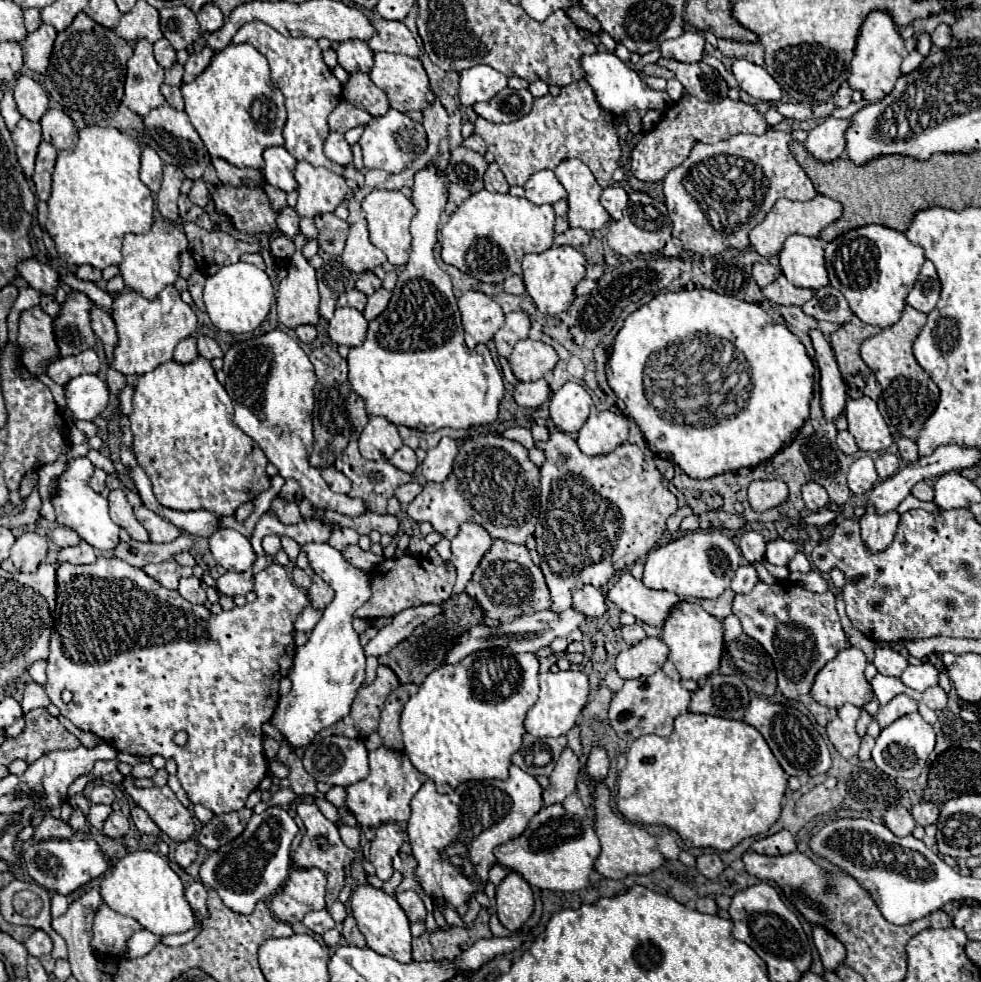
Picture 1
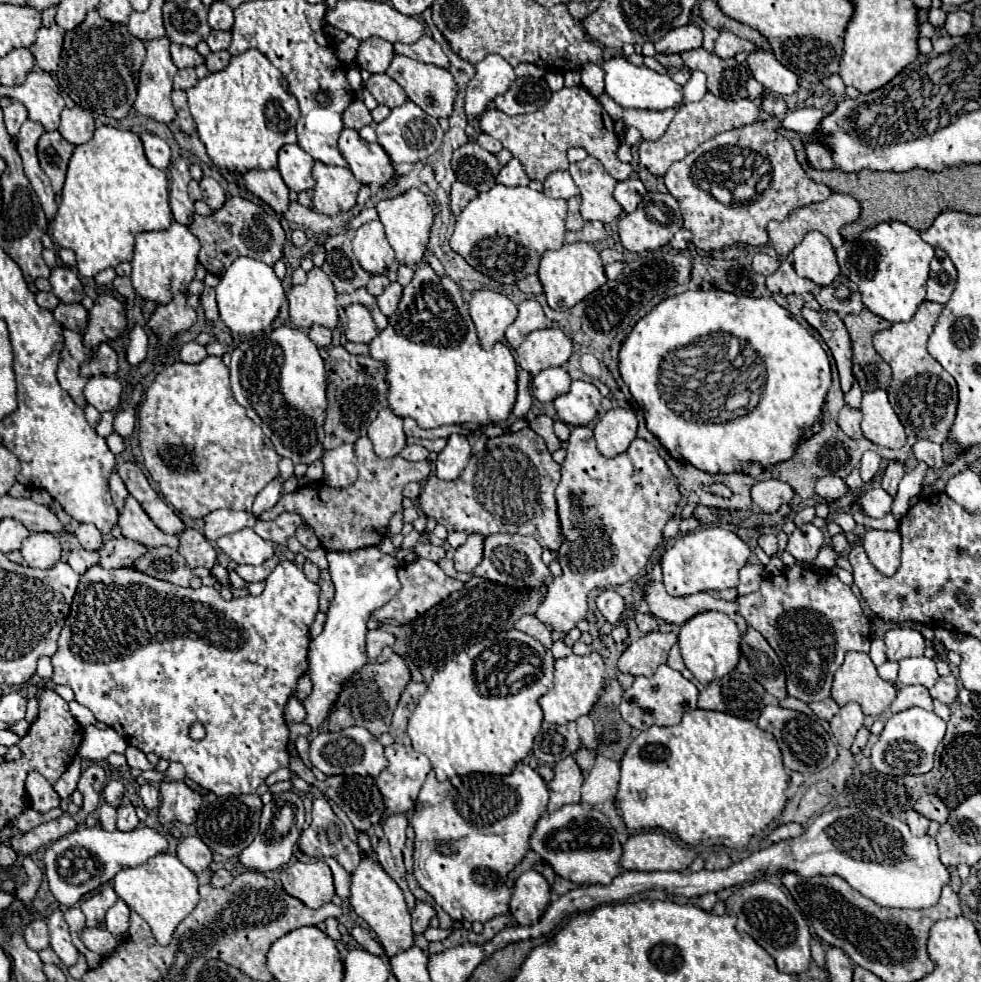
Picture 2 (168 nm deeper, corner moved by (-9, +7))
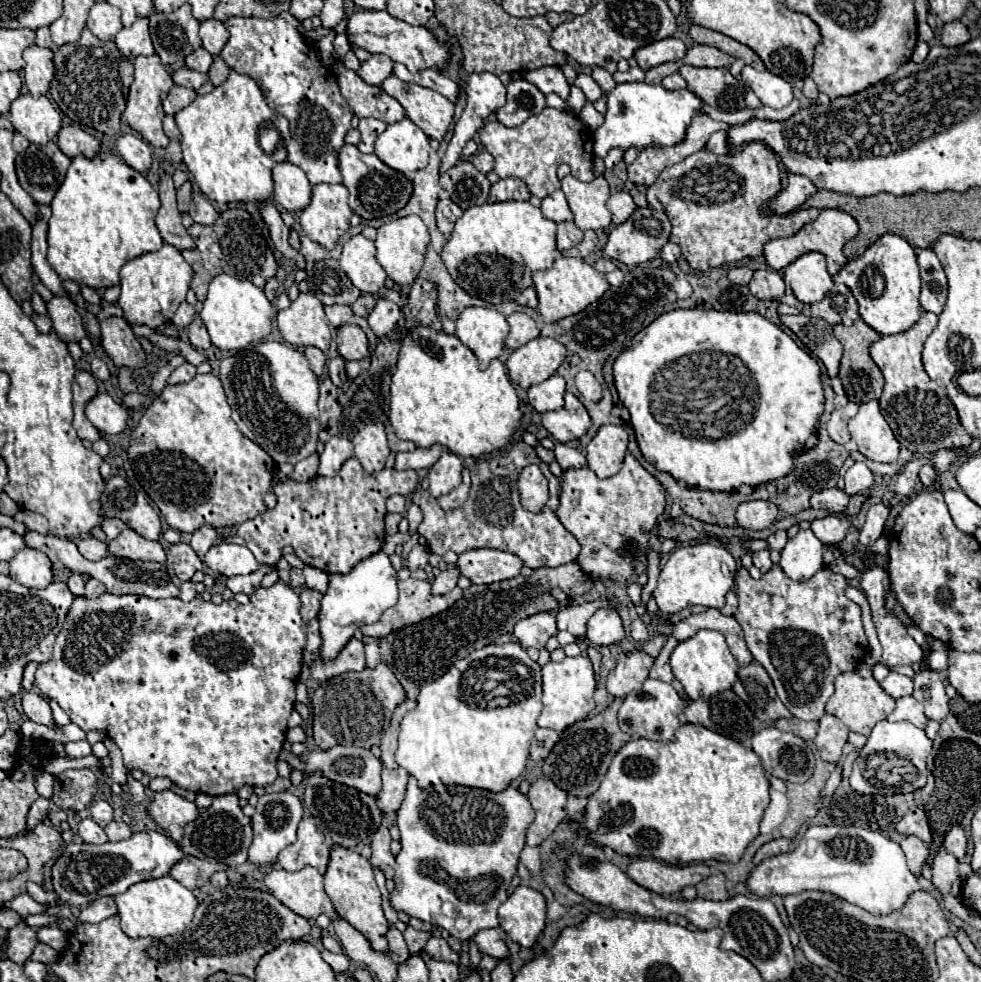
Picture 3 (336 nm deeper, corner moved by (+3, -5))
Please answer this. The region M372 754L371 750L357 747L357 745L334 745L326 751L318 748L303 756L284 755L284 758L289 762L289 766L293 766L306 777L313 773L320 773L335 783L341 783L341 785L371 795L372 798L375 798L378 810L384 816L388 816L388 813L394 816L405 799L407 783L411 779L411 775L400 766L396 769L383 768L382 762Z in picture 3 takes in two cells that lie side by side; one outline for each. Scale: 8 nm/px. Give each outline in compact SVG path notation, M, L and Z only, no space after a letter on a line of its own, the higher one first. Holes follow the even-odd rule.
M334 745L326 751L318 748L303 756L284 755L284 758L289 762L289 766L293 766L295 770L305 774L306 777L313 775L313 773L320 773L335 783L352 787L375 798L382 788L381 772L383 766L382 762L372 754L371 750L357 747L357 745Z
M399 766L396 769L382 768L382 788L375 796L375 801L378 810L384 816L388 816L388 813L394 816L398 811L405 799L409 779L411 779L410 773L403 767Z

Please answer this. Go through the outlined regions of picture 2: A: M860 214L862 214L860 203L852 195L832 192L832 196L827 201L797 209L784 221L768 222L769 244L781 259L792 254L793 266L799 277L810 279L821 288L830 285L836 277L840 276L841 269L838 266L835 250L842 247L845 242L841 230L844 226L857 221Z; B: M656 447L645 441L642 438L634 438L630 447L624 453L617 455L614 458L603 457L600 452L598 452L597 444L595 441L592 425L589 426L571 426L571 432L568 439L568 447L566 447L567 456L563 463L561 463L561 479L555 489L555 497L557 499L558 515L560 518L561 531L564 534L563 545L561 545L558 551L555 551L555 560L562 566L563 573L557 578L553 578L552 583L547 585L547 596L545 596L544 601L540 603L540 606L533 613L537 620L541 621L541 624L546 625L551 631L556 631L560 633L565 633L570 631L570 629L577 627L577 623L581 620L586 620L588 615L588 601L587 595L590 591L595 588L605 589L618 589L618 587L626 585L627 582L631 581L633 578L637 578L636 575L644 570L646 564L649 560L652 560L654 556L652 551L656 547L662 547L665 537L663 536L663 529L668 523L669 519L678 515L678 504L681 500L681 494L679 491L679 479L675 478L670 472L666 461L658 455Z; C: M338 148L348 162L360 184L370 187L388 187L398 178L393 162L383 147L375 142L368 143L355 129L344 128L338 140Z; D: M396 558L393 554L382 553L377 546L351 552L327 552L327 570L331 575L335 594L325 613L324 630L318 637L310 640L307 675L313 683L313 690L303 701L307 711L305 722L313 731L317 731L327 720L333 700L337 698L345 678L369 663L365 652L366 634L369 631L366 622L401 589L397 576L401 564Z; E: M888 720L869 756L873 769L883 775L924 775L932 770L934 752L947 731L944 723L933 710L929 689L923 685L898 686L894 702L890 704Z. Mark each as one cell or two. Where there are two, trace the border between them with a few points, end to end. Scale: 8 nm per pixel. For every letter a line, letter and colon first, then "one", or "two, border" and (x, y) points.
A: two, border (835, 249), (821, 232), (810, 230), (794, 247), (791, 253)
B: one
C: one
D: one
E: two, border (932, 710), (920, 706), (911, 706), (898, 712), (888, 713)

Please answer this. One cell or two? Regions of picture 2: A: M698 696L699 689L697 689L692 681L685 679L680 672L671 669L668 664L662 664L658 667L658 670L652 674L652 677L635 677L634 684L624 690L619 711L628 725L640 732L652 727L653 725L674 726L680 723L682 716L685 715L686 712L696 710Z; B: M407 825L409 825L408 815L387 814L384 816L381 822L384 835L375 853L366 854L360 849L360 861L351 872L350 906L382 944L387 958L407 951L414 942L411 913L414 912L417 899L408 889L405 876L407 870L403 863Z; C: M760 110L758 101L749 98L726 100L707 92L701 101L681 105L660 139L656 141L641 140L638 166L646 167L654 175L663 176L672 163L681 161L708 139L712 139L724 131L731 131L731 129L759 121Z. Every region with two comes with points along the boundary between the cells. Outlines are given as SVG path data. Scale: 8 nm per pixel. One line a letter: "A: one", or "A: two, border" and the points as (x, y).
A: one
B: two, border (374, 854), (377, 862), (401, 890), (406, 908), (410, 913)
C: one

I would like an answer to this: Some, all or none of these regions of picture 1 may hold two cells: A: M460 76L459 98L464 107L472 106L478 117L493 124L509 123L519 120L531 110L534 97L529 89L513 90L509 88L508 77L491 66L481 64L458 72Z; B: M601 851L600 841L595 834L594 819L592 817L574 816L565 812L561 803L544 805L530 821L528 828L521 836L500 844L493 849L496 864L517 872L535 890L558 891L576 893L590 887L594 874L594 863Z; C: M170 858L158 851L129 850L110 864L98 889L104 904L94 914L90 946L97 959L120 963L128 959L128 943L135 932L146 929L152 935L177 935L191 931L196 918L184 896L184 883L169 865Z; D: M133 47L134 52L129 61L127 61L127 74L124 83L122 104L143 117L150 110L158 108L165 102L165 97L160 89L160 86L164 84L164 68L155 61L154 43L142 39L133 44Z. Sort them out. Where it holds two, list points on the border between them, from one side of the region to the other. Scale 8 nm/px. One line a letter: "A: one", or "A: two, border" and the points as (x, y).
A: two, border (507, 87), (501, 89), (485, 101), (477, 101), (472, 106)
B: one
C: two, border (104, 903), (120, 913), (133, 917), (143, 928)
D: one

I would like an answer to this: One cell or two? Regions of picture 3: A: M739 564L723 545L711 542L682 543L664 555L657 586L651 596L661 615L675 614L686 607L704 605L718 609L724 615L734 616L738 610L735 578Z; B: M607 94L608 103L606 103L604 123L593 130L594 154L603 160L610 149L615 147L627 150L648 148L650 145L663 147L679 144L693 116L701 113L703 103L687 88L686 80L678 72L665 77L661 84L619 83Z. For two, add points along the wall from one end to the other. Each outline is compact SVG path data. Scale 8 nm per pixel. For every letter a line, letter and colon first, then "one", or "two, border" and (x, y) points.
A: two, border (734, 589), (725, 596), (725, 603), (718, 609)
B: two, border (660, 84), (668, 90), (686, 88)

